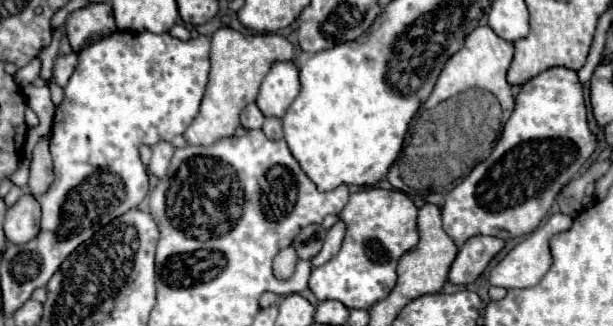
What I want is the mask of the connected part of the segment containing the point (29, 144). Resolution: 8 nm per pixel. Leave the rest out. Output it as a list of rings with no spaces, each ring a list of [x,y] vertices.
[[[27,85],[23,89],[27,105],[37,113],[39,117],[39,127],[33,127],[27,131],[27,141],[25,141],[25,157],[31,157],[33,147],[37,145],[39,137],[49,133],[49,127],[53,123],[53,113],[55,113],[55,105],[51,103],[49,97],[49,87],[35,87],[35,85]]]

